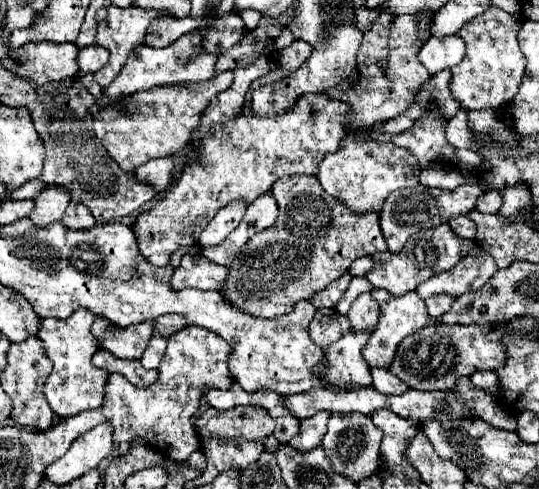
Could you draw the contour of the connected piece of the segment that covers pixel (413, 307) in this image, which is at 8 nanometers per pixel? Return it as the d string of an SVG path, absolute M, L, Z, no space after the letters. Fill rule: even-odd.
M409 292L405 296L399 296L399 298L391 298L383 308L381 308L381 324L379 328L371 334L367 345L363 348L363 358L369 362L371 368L389 368L393 358L395 358L397 346L399 342L405 338L405 336L411 336L415 332L419 332L423 326L427 326L431 320L429 320L429 314L425 310L425 302L415 294L415 292Z

